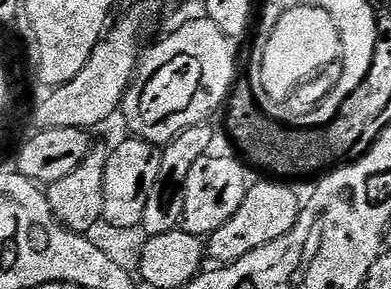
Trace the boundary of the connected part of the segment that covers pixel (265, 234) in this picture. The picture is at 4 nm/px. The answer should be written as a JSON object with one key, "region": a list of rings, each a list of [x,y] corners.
{"region":[[[260,179],[257,183],[249,184],[246,199],[242,199],[242,207],[218,227],[206,241],[206,253],[209,258],[213,257],[213,262],[220,265],[229,265],[232,261],[242,259],[250,251],[262,247],[266,243],[274,243],[274,239],[282,239],[290,227],[298,219],[302,208],[301,198],[296,198],[296,193],[292,189],[287,189],[287,184],[276,179]]]}

